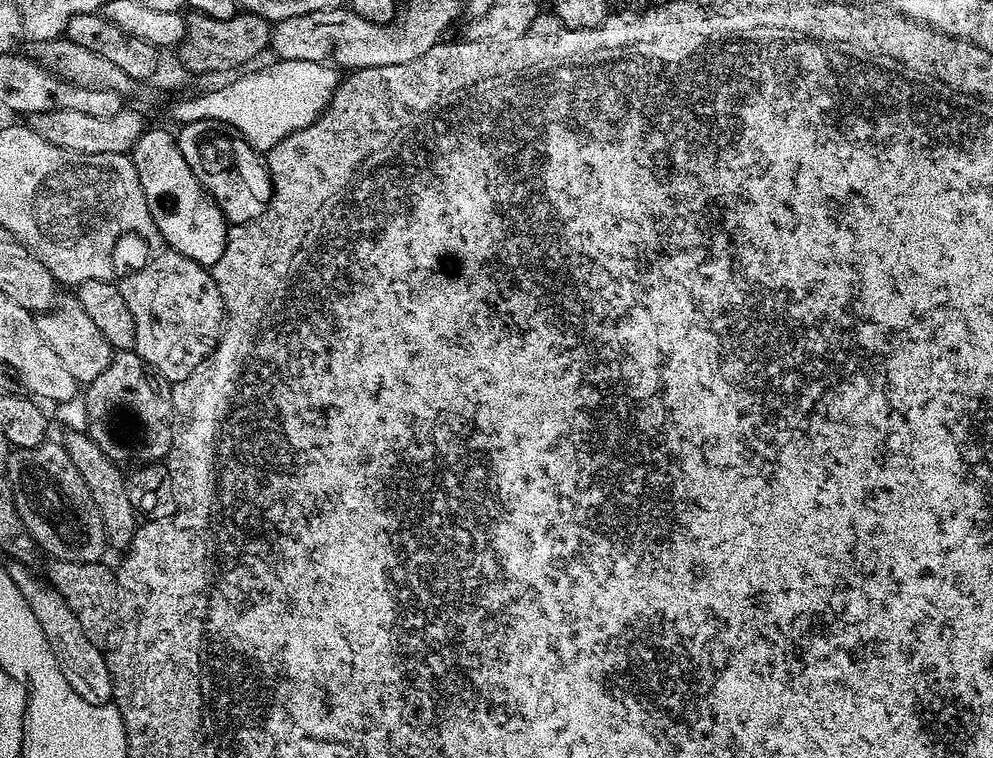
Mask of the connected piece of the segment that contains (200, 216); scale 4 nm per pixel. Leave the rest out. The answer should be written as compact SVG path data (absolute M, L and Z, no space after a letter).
M149 127L136 140L130 155L161 241L168 243L171 251L211 269L222 258L222 250L226 250L230 225L211 194L194 178L194 170L186 166L179 139L164 128Z

